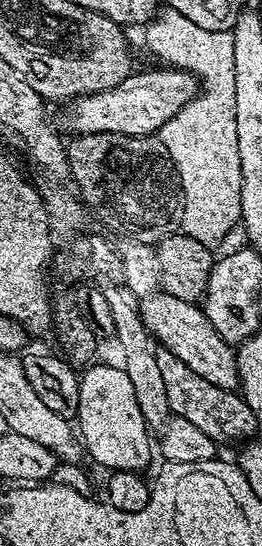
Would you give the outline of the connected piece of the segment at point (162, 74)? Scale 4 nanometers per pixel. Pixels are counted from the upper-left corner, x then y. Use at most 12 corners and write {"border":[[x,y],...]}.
{"border":[[171,65],[70,104],[72,132],[155,135],[200,94]]}

